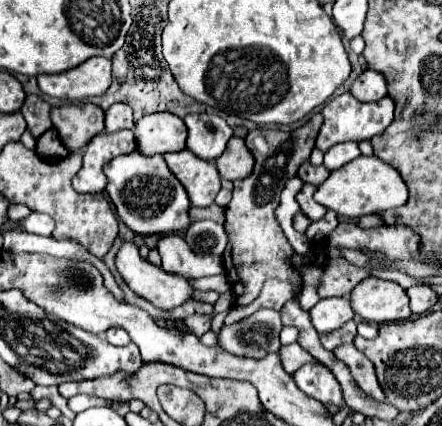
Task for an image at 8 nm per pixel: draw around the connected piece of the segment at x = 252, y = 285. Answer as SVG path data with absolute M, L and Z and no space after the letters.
M315 113L303 127L291 133L279 129L255 129L249 131L249 135L245 137L245 143L255 157L255 169L249 177L233 183L235 185L233 199L227 207L227 221L225 221L225 227L229 223L227 235L231 243L231 263L225 271L231 279L237 305L253 303L267 279L281 279L301 285L301 275L293 267L295 251L289 245L275 217L275 209L279 205L279 195L285 187L285 181L297 175L299 165L309 159L321 123L323 115Z

